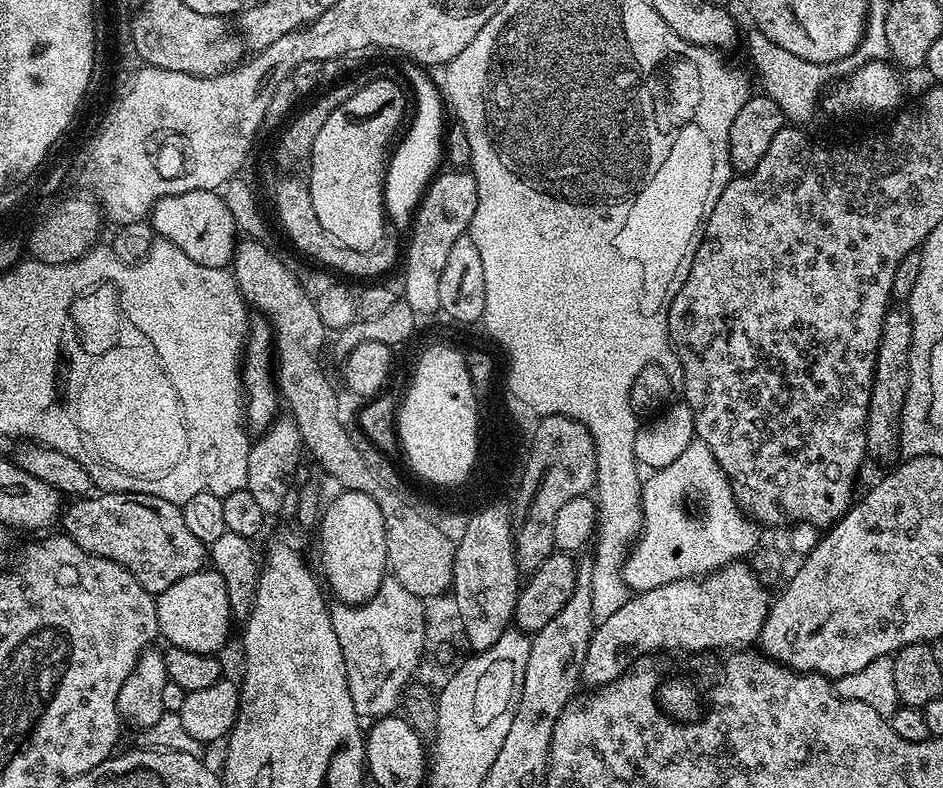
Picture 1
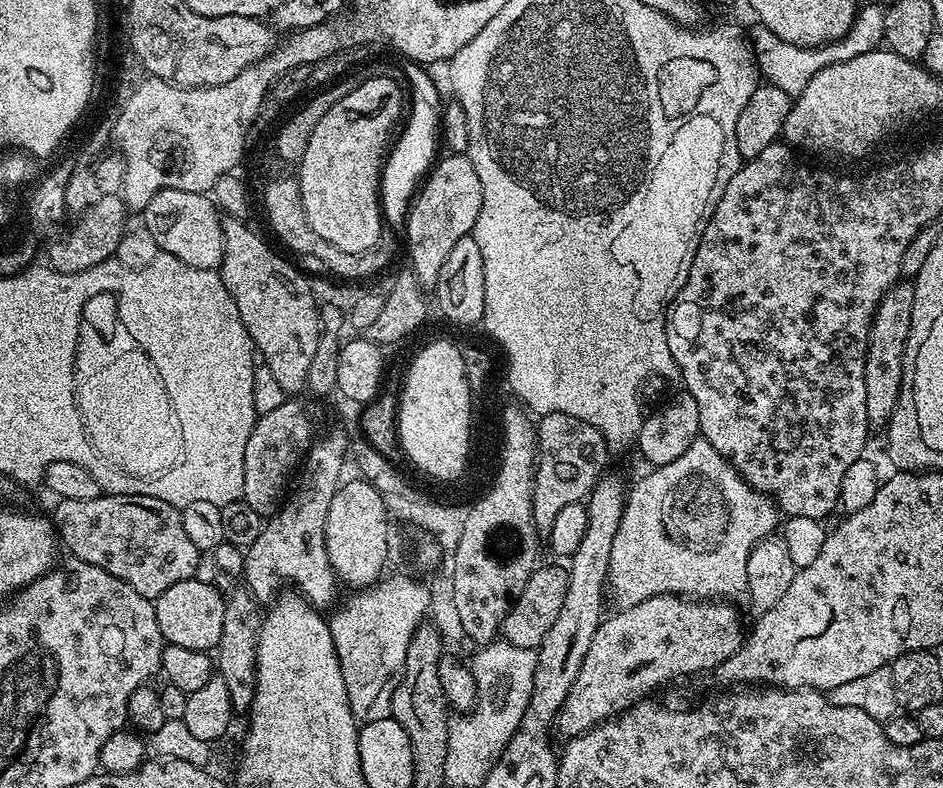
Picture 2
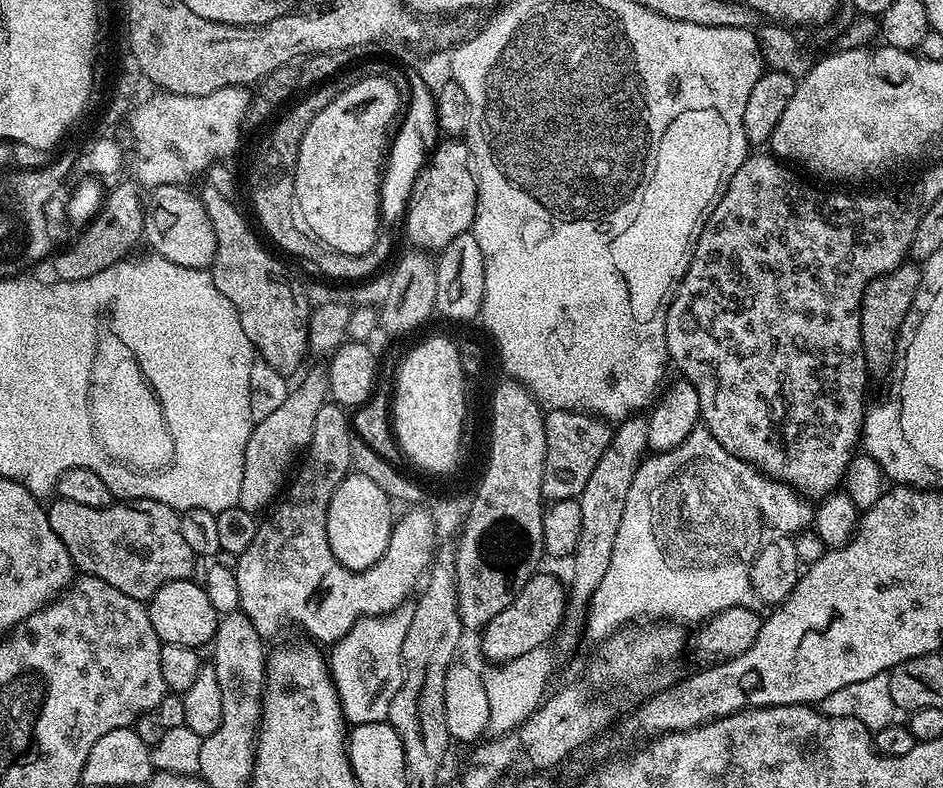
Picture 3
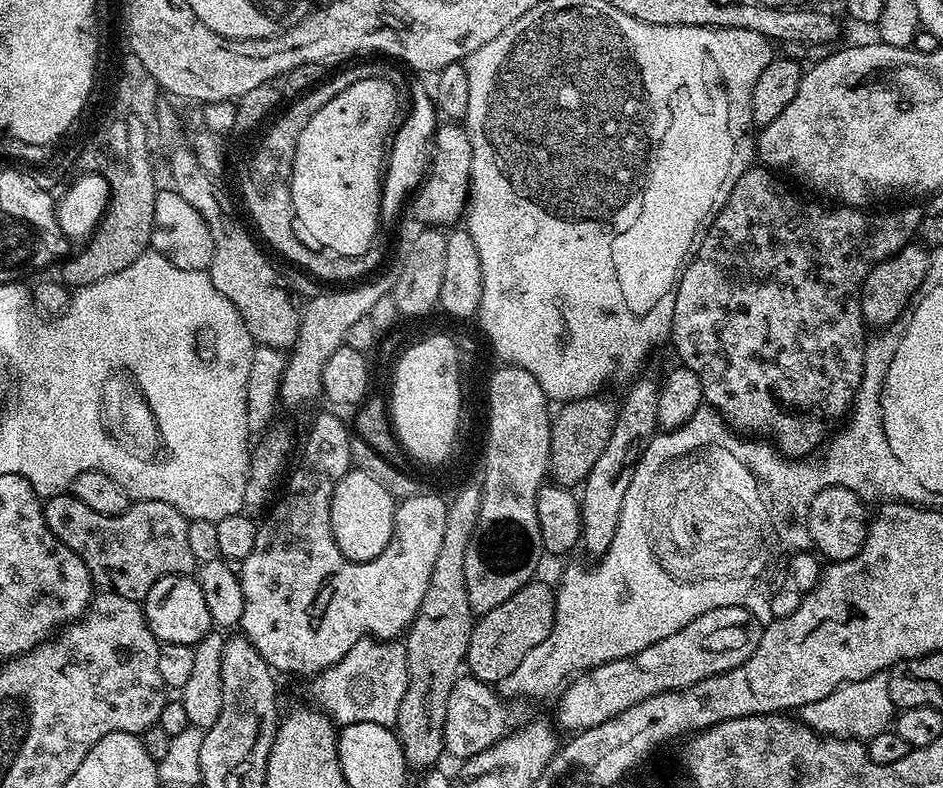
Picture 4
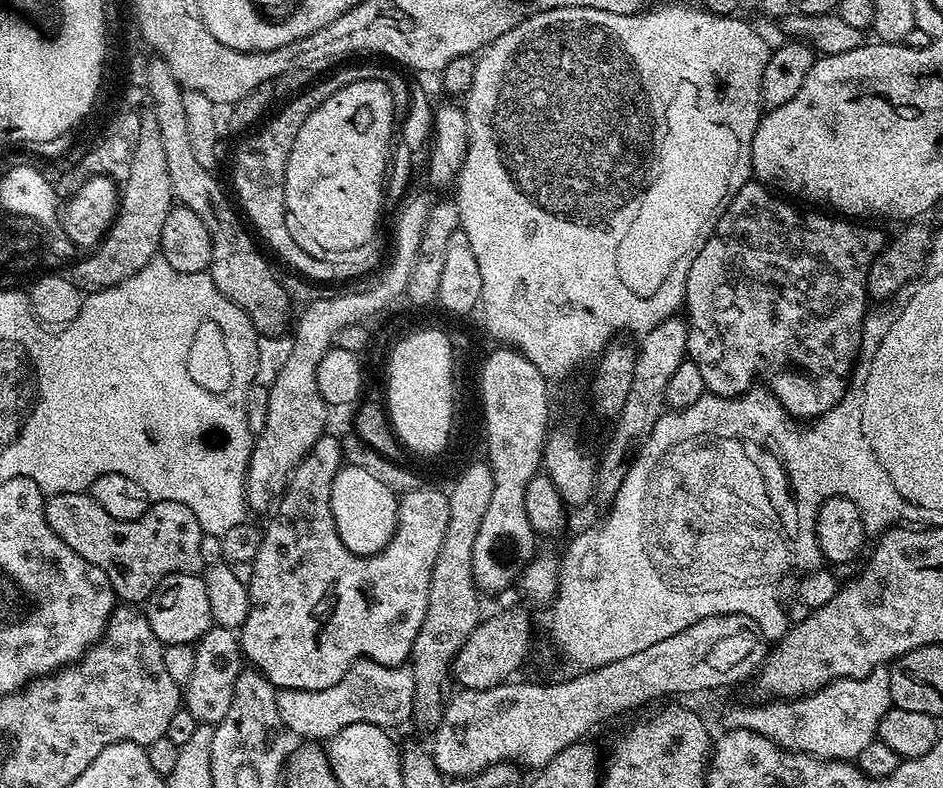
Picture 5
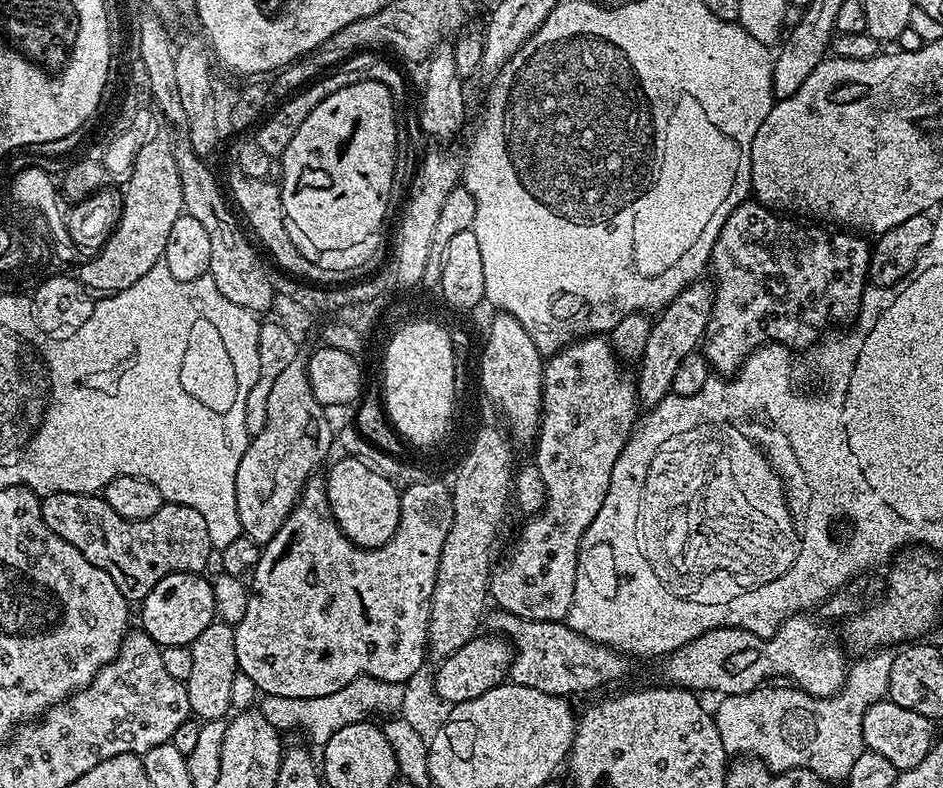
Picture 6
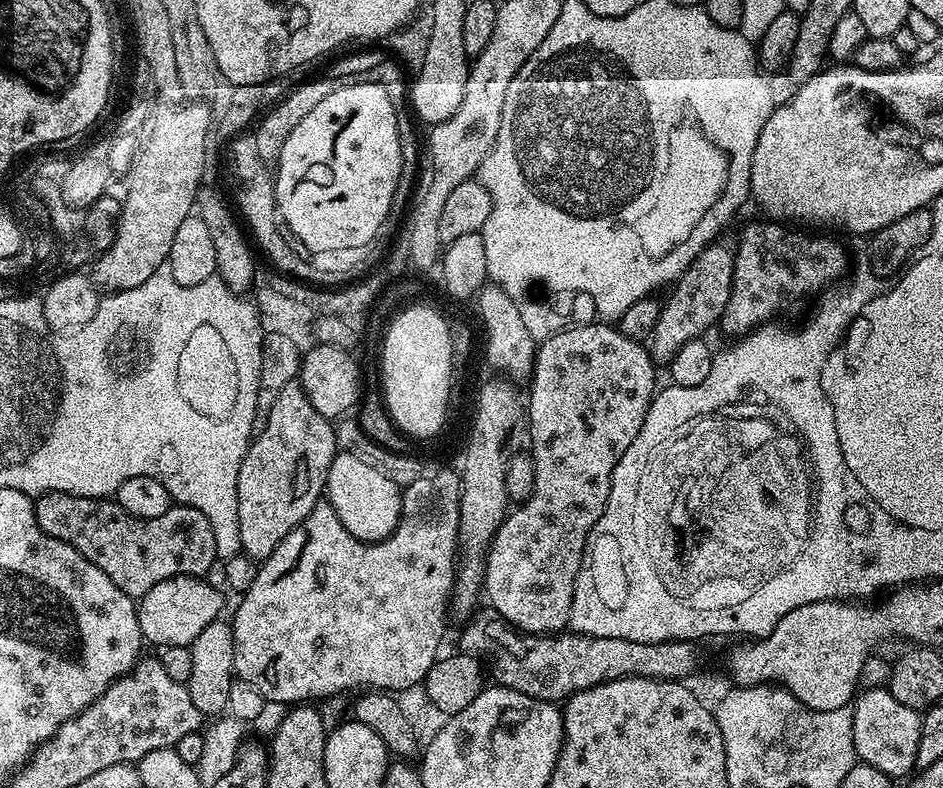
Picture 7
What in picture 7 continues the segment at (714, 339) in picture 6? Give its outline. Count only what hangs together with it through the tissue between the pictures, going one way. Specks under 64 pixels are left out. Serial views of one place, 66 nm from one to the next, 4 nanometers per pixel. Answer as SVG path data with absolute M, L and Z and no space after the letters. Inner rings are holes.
M780 222L763 223L746 225L740 244L735 245L732 293L719 323L719 327L725 328L732 338L747 336L755 328L775 321L783 308L792 308L807 296L815 297L835 285L850 268L847 250L838 241L831 240L828 237L831 235L807 236Z

